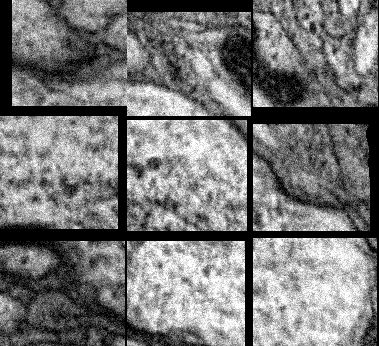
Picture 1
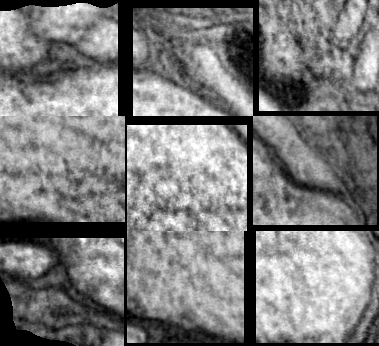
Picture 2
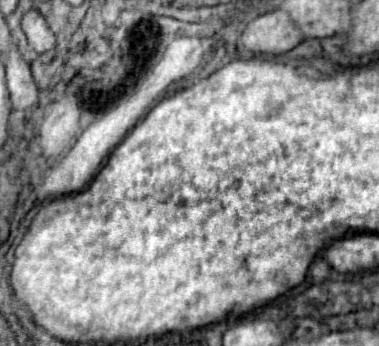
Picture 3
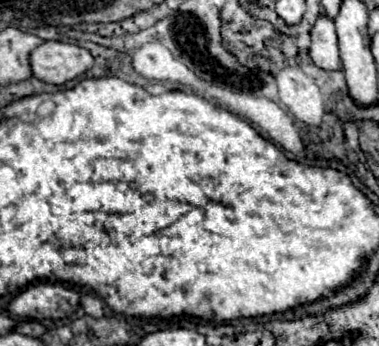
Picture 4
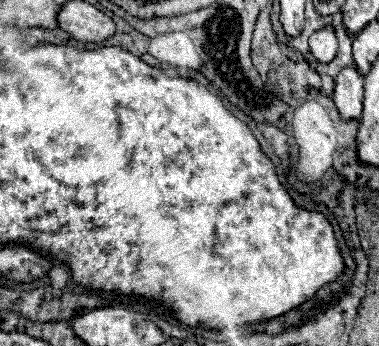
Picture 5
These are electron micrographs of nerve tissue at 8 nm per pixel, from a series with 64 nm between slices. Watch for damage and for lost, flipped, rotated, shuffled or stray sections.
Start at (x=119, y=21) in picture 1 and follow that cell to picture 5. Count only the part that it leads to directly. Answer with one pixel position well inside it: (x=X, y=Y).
(x=86, y=24)

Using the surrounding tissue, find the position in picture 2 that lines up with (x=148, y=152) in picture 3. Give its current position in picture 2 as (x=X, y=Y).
(x=224, y=161)

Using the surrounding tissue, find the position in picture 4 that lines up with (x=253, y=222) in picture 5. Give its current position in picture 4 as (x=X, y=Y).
(x=271, y=208)

